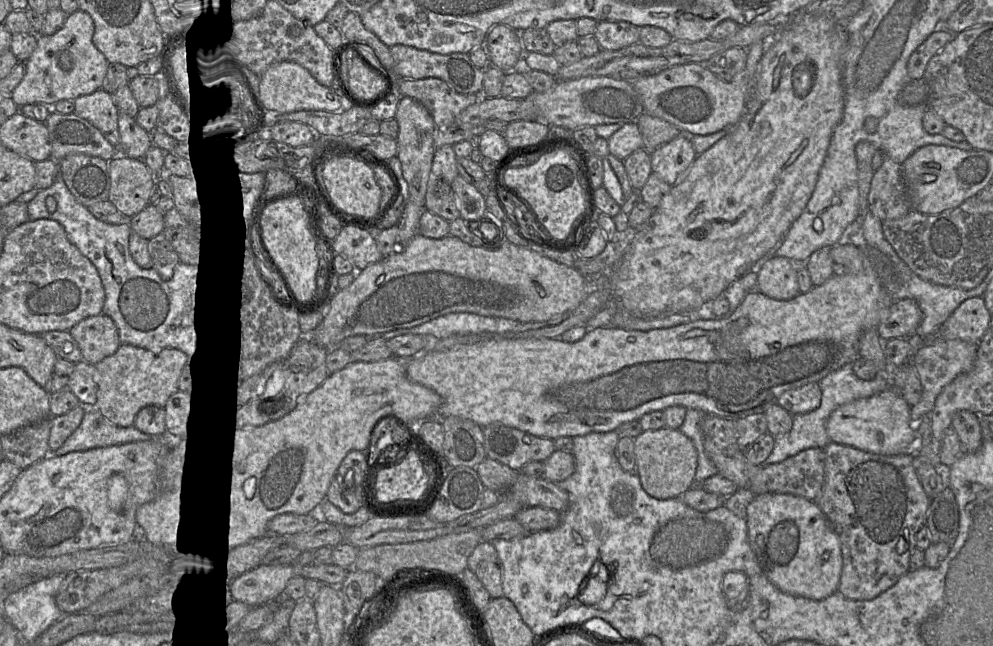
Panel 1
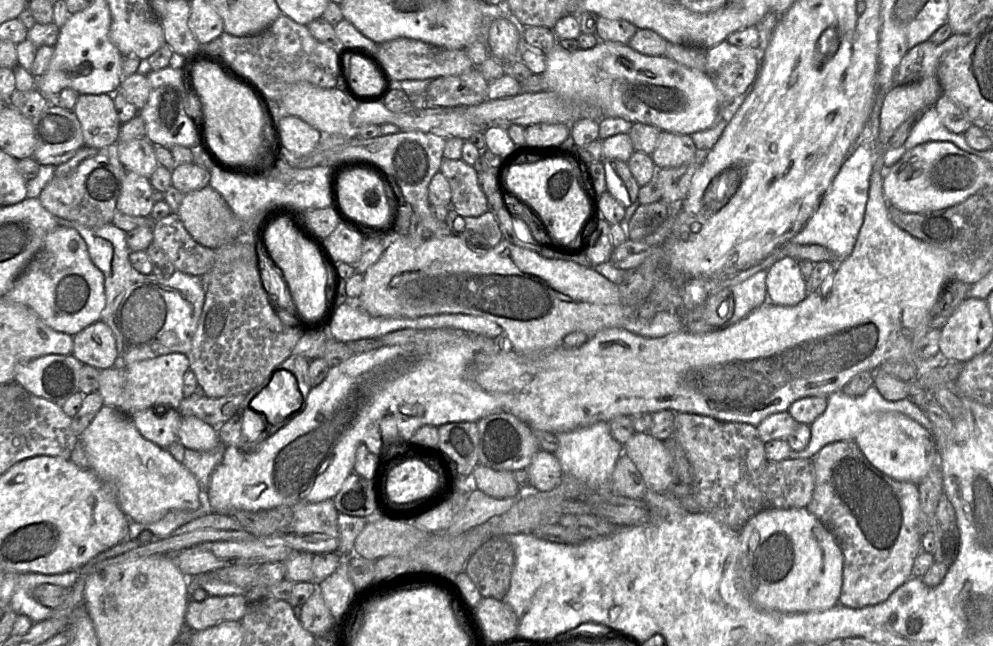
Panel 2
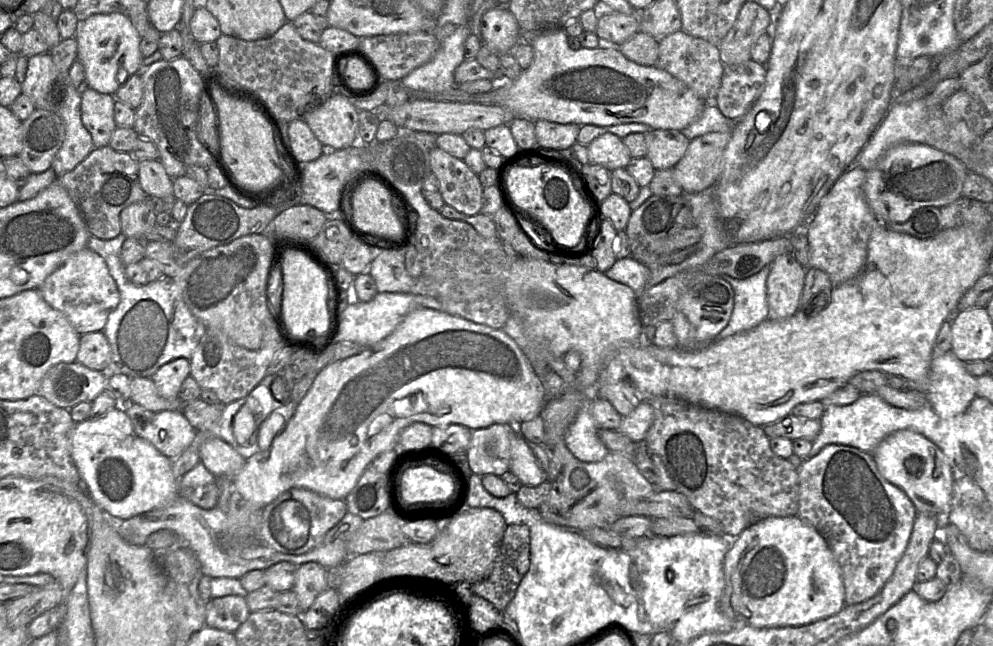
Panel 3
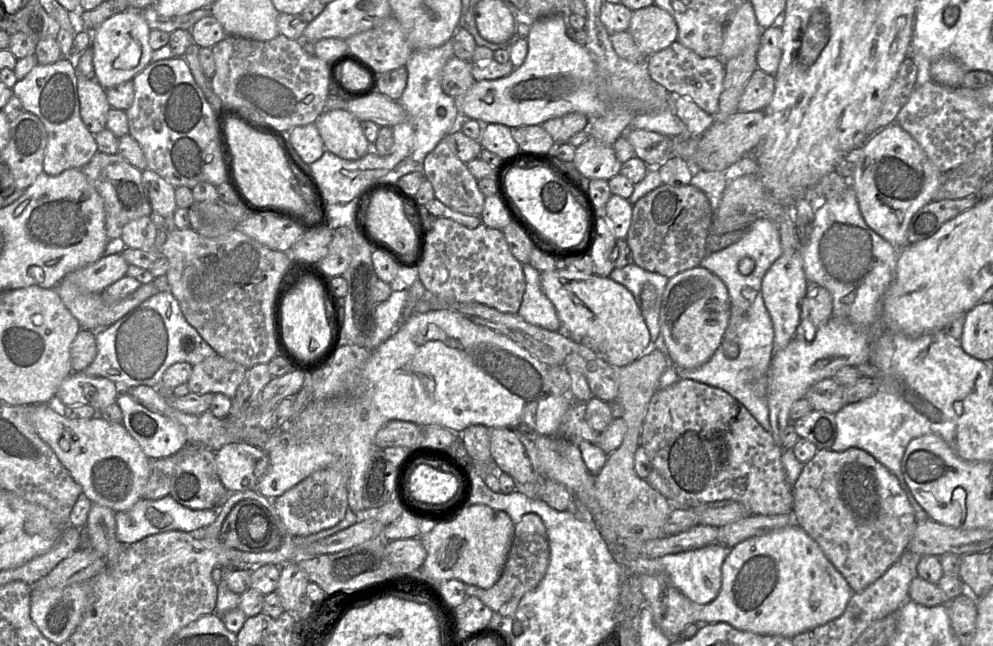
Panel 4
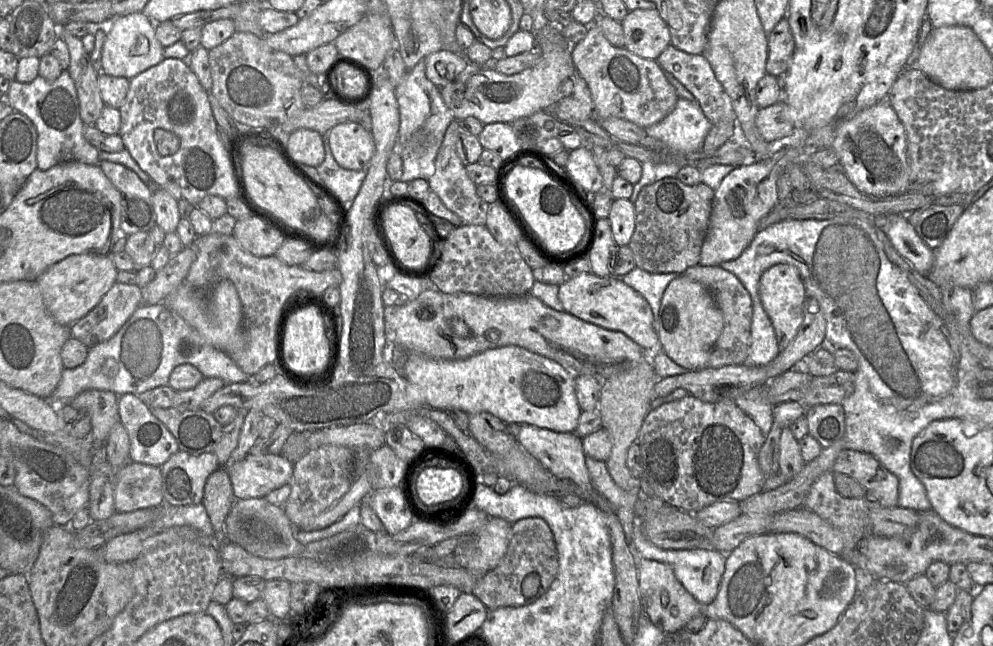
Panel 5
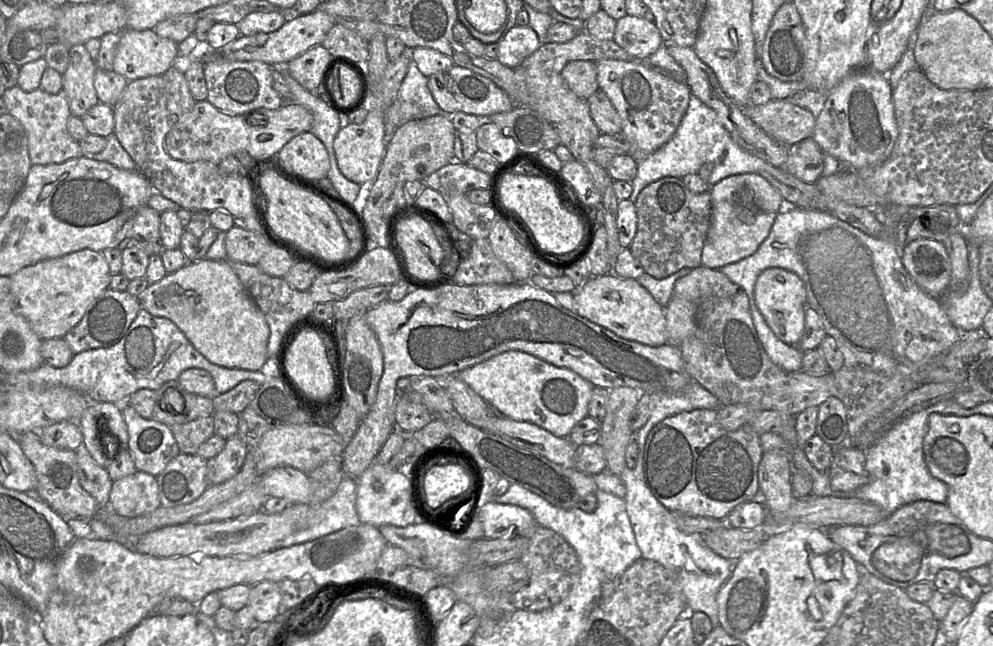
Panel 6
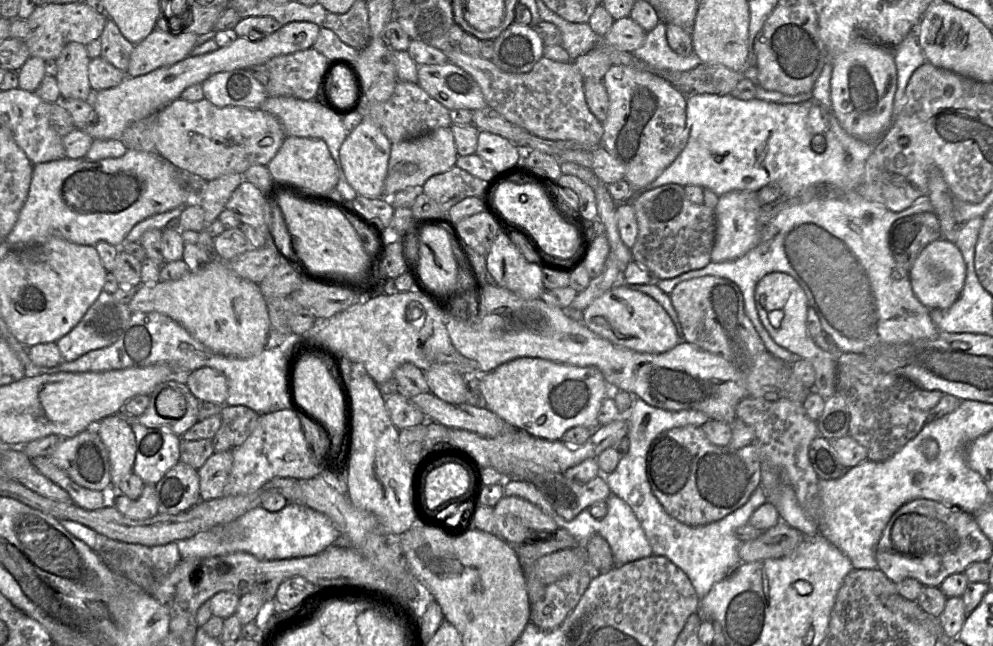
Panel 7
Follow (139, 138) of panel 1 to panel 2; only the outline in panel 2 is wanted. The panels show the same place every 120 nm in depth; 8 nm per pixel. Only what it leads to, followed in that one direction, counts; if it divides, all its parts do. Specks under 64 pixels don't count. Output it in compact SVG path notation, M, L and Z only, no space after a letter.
M135 139L128 142L117 140L118 158L127 171L150 178L157 168L153 144L147 139Z

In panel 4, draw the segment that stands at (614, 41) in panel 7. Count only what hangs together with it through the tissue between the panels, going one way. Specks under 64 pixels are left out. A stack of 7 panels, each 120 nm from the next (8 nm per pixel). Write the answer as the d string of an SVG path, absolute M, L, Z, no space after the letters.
M653 4L633 11L628 32L648 57L677 40L678 26L670 13Z

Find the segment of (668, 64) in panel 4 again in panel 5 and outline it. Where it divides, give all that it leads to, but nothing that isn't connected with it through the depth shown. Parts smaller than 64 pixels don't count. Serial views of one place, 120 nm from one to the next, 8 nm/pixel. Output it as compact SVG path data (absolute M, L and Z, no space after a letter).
M670 44L657 58L657 63L665 72L671 73L694 95L703 113L712 124L721 121L736 122L736 113L731 98L716 78L709 61L702 54L689 54Z

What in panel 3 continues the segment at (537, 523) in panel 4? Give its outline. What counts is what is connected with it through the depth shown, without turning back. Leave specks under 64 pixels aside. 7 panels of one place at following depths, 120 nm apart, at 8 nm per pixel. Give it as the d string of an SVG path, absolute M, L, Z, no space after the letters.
M507 525L493 569L485 579L472 583L471 590L503 612L516 594L517 588L530 567L530 530L525 525Z

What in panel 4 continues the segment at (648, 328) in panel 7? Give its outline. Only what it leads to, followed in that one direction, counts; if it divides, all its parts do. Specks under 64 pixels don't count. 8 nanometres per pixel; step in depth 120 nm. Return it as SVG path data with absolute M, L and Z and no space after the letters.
M556 268L540 272L540 286L555 308L561 330L571 340L589 348L616 369L643 355L650 342L649 330L638 300L623 285L609 276Z

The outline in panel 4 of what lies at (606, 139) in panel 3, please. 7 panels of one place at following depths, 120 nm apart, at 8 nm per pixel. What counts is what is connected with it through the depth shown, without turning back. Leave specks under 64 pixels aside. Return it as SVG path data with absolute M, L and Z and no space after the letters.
M593 137L576 148L572 162L586 180L608 181L619 174L622 166L615 156L613 146L604 145Z

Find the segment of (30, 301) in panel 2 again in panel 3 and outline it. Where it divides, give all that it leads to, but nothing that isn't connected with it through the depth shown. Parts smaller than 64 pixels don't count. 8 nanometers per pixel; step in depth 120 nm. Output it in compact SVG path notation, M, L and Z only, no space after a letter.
M88 247L72 256L49 275L38 291L47 304L67 317L80 335L102 331L109 314L120 302L117 285L105 261Z

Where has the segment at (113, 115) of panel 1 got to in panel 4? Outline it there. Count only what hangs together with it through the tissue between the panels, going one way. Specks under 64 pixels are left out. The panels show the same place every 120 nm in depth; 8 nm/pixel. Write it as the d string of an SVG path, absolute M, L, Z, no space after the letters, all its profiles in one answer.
M77 72L77 92L79 99L80 117L92 135L106 128L107 114L111 108L104 89L95 79L88 79Z

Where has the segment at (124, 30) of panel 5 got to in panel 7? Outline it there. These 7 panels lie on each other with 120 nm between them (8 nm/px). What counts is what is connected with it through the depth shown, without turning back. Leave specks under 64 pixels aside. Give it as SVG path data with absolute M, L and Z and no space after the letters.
M154 29L134 46L126 76L139 77L187 58L196 47L198 35Z

